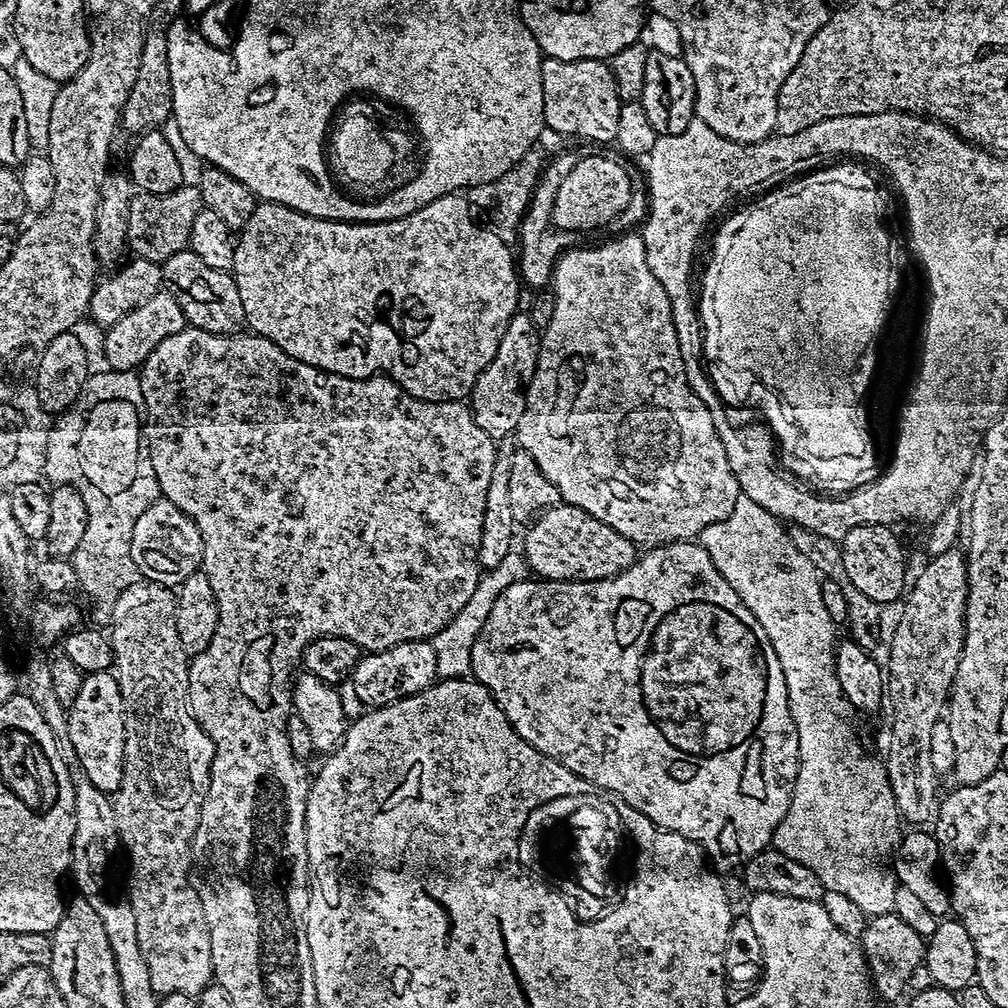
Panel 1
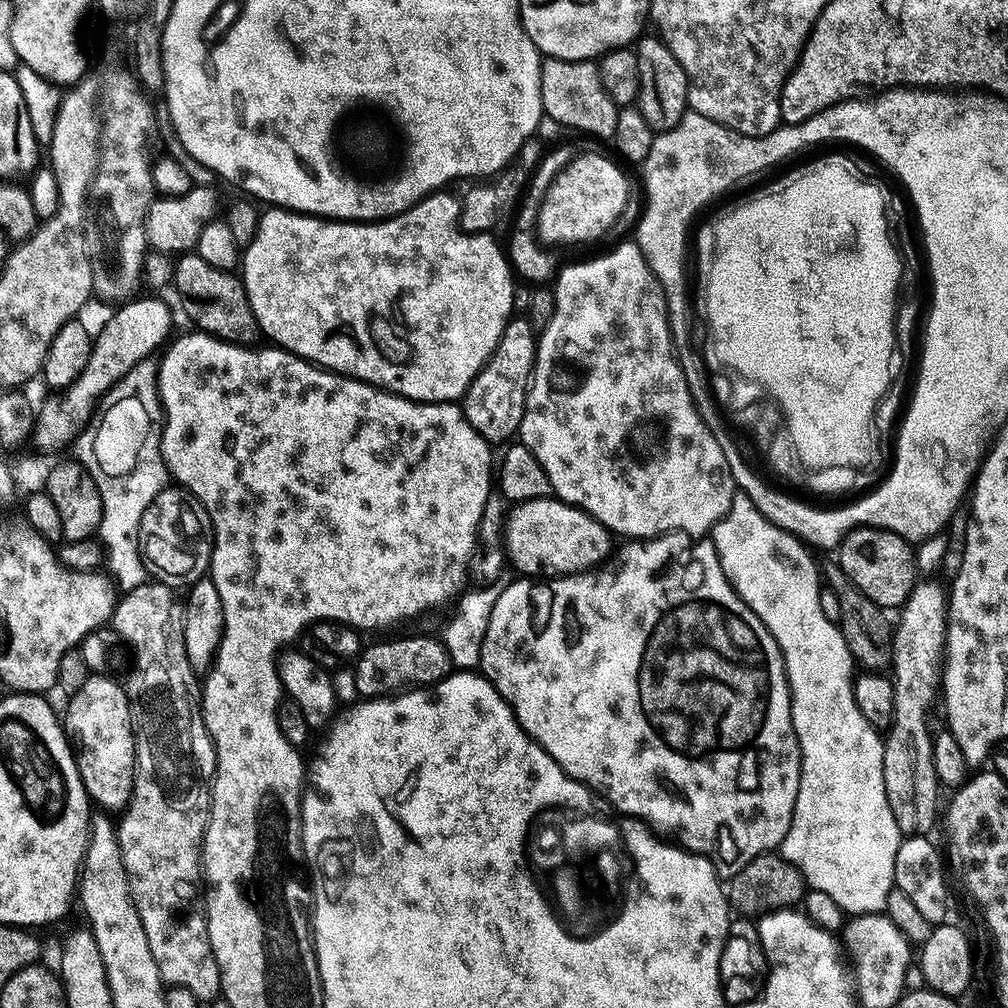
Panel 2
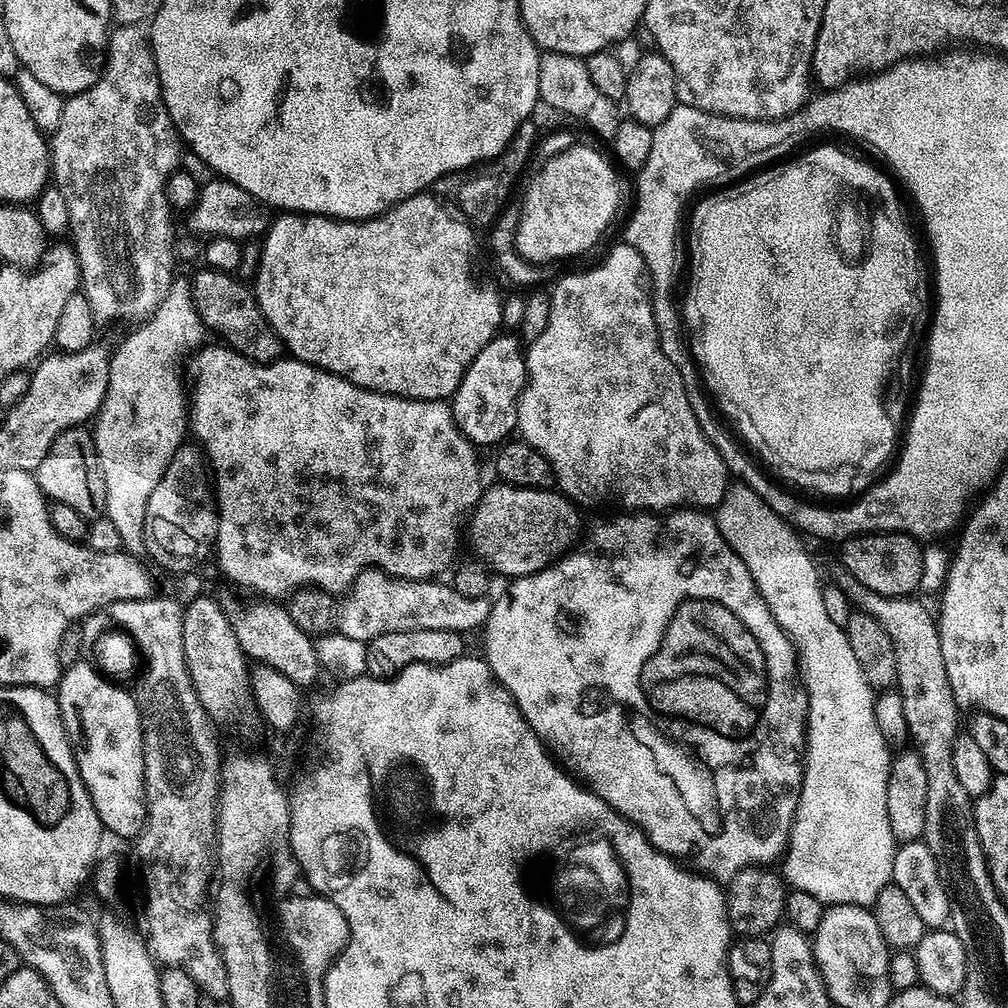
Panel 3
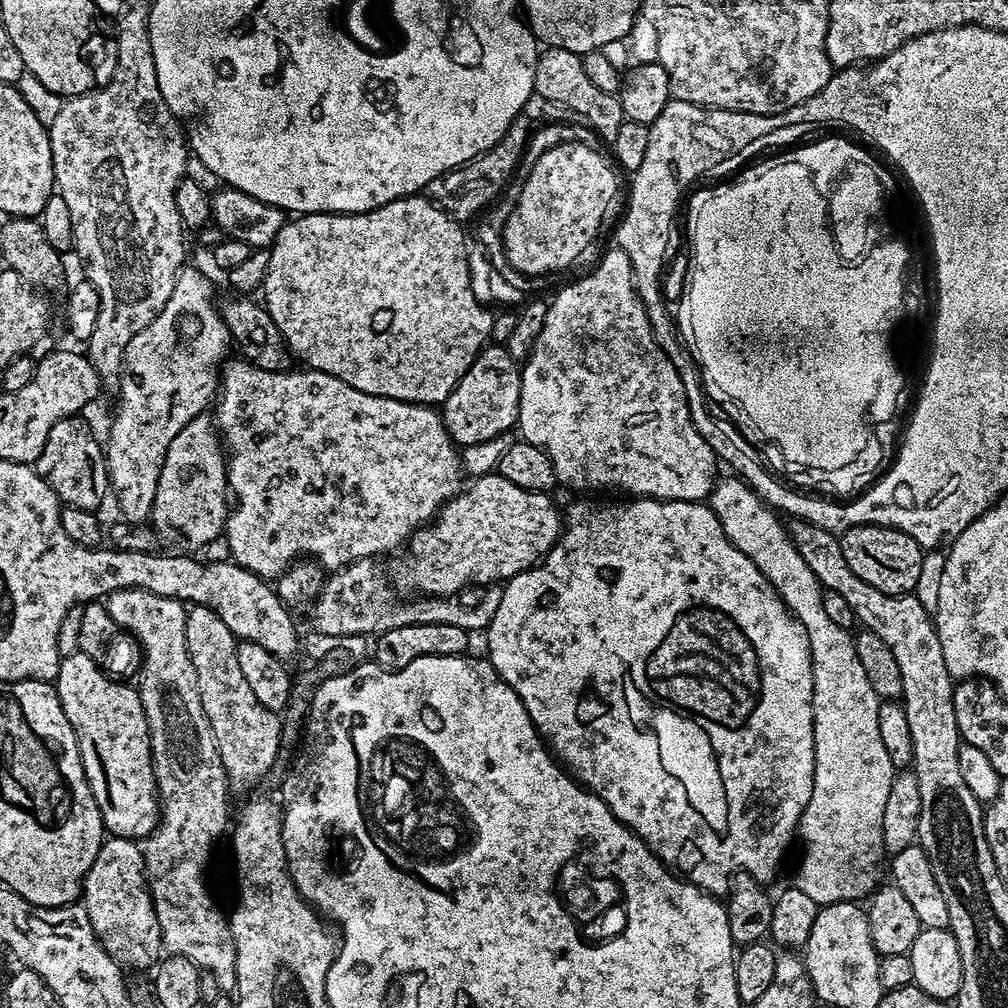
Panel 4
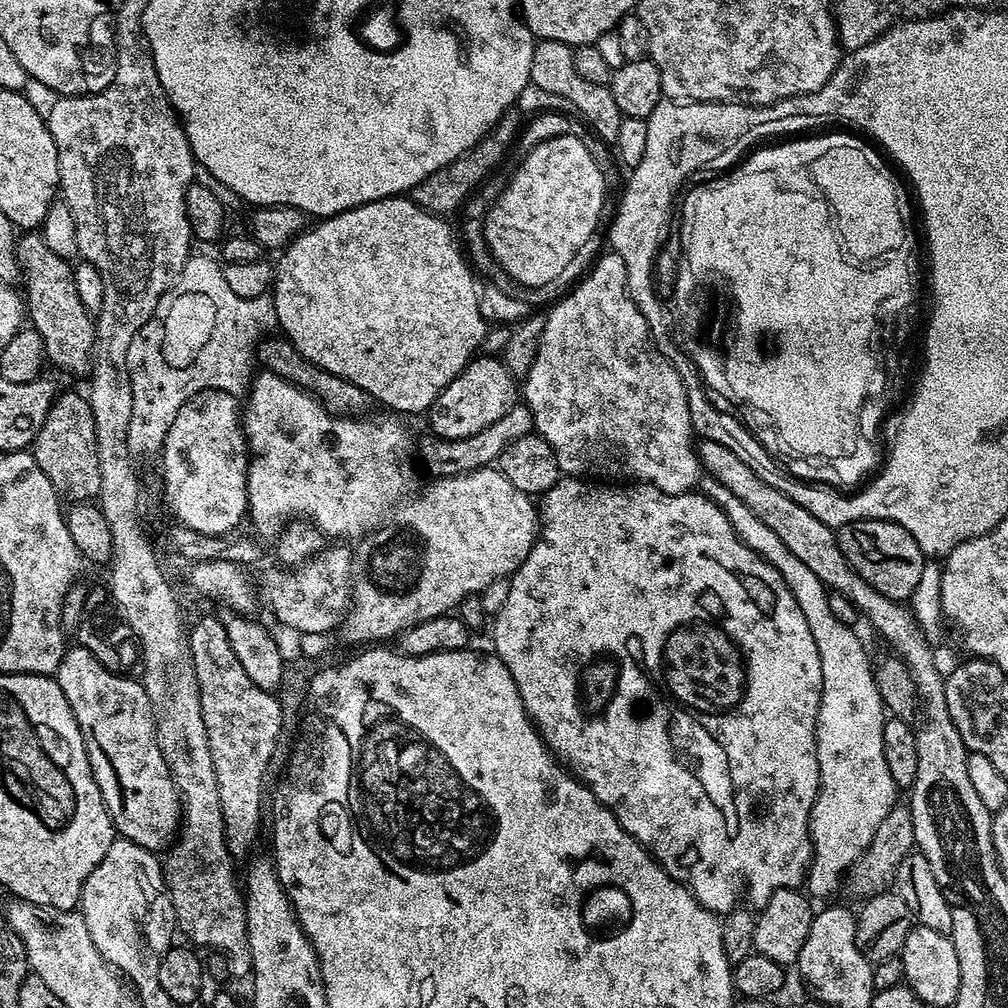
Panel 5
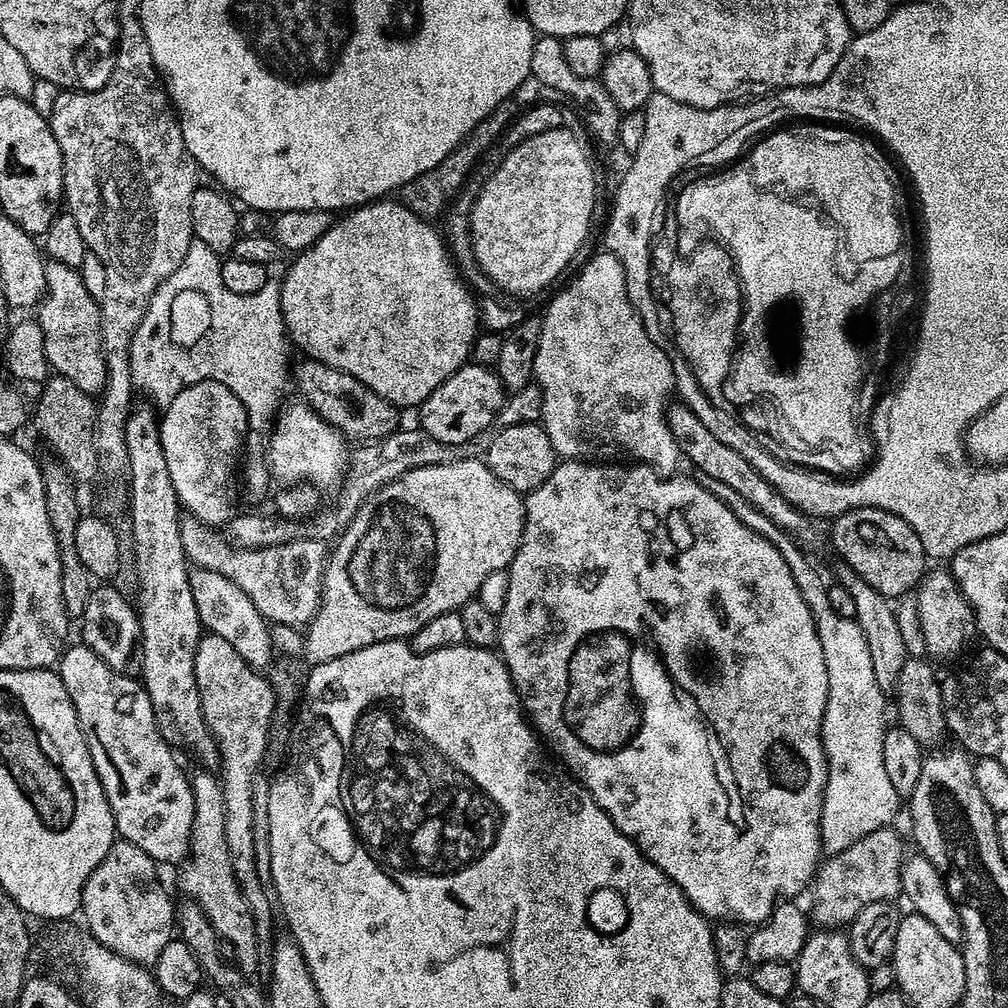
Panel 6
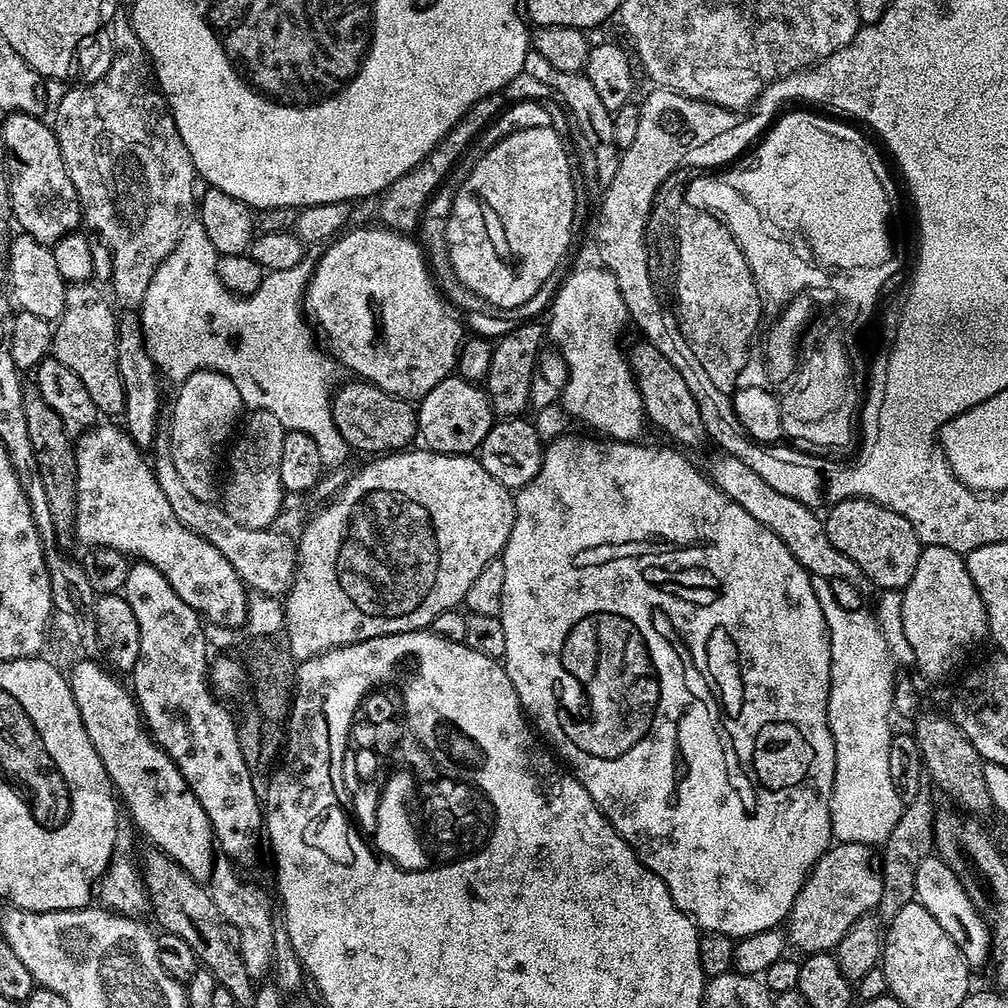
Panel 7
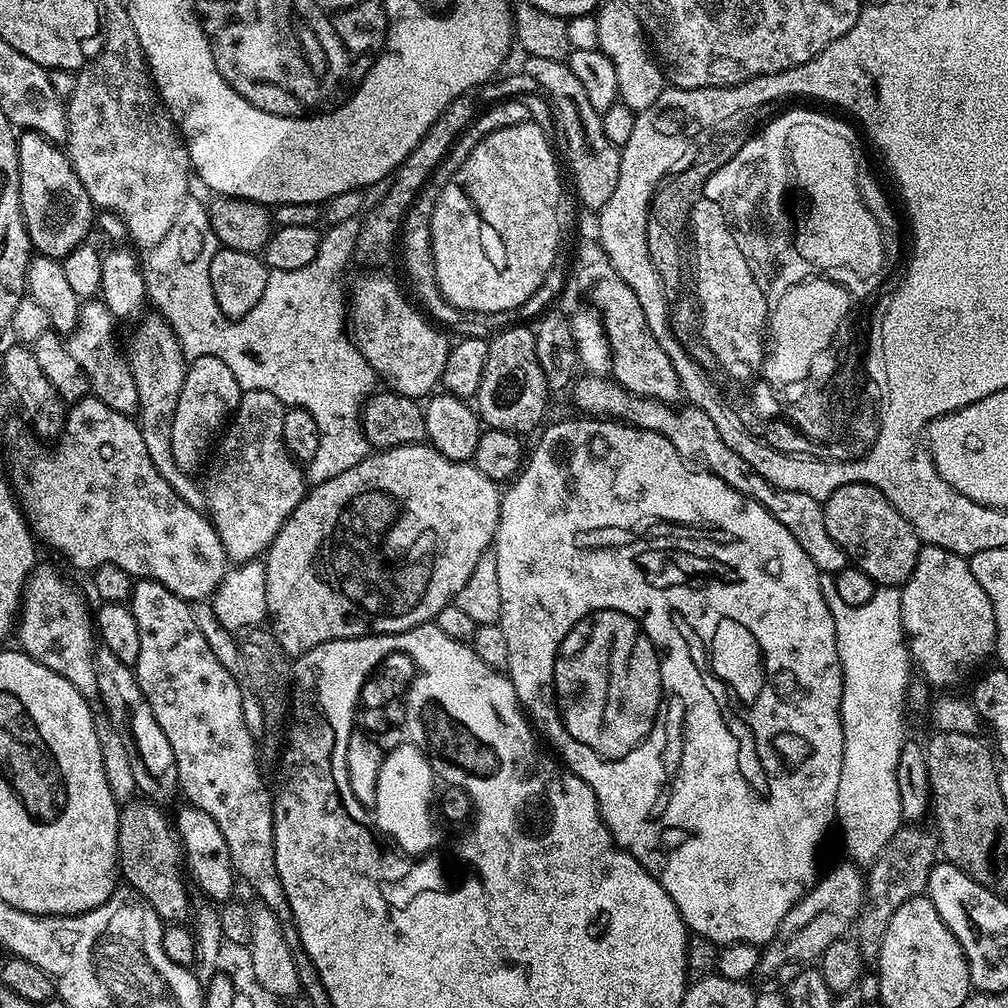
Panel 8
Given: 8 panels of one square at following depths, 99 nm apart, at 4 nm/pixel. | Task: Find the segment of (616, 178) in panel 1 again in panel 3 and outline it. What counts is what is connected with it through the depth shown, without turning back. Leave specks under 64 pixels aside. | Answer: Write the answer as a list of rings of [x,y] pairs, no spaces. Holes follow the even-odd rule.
[[[576,142],[535,171],[536,178],[529,182],[524,200],[519,203],[516,248],[521,256],[535,264],[548,266],[551,260],[568,260],[590,251],[603,238],[620,208],[617,169],[605,156]]]

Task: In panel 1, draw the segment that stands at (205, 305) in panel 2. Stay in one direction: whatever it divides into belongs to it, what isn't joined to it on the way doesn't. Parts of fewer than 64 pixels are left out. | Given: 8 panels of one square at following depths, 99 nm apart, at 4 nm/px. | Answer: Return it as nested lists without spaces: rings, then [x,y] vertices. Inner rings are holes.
[[[190,250],[170,254],[163,262],[163,287],[182,306],[185,321],[198,330],[206,330],[210,334],[235,336],[245,331],[248,319],[246,306],[242,306],[242,294],[238,294],[238,282],[231,271],[214,270],[214,266],[206,266],[198,254]]]

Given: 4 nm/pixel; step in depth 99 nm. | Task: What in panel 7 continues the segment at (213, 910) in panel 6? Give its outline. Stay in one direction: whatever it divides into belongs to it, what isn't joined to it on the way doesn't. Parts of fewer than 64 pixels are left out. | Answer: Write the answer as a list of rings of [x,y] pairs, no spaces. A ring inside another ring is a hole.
[[[217,855],[212,866],[210,891],[225,921],[241,931],[240,957],[246,966],[246,974],[250,974],[254,982],[260,982],[273,971],[274,926],[272,920],[274,912],[268,909],[267,902],[236,872],[239,872],[237,865],[233,864],[227,856]]]

